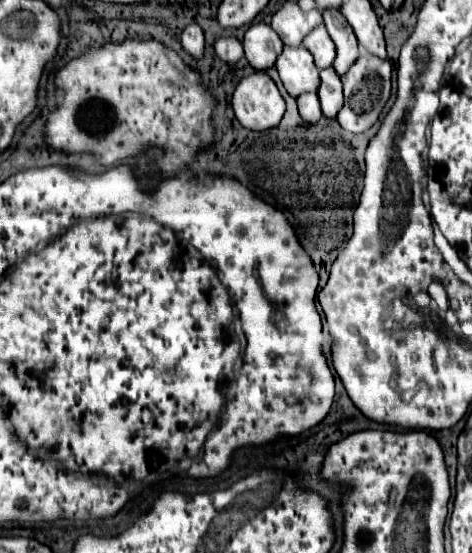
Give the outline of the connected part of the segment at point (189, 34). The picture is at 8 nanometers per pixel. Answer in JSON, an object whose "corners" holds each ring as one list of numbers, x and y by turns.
{"corners":[[189,24,183,34,181,34,181,46,195,58,201,60,203,58,203,50,205,50,205,40,203,40,203,30,199,28,199,24]]}

